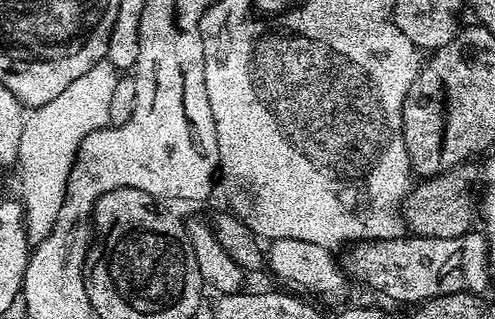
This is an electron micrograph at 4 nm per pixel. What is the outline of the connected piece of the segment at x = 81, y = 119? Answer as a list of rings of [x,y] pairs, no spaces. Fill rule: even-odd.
[[[107,59],[99,60],[86,74],[74,78],[62,94],[31,109],[24,117],[21,145],[18,149],[20,170],[19,199],[24,206],[24,228],[29,241],[45,240],[52,232],[78,146],[86,134],[109,127],[110,94],[118,77],[118,69]]]

